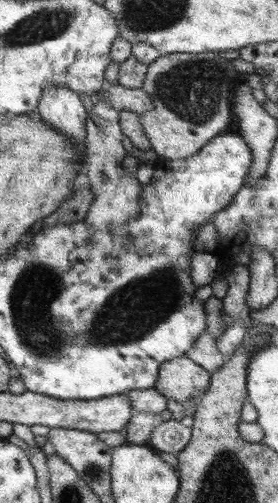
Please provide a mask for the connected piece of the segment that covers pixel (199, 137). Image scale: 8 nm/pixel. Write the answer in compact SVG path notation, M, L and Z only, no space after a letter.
M218 52L163 54L154 63L147 64L146 71L141 88L150 95L153 111L142 113L139 119L151 149L156 152L160 161L176 161L199 153L214 137L229 130L234 119L231 103L234 87L246 81L246 73L234 68L231 59L220 57Z

